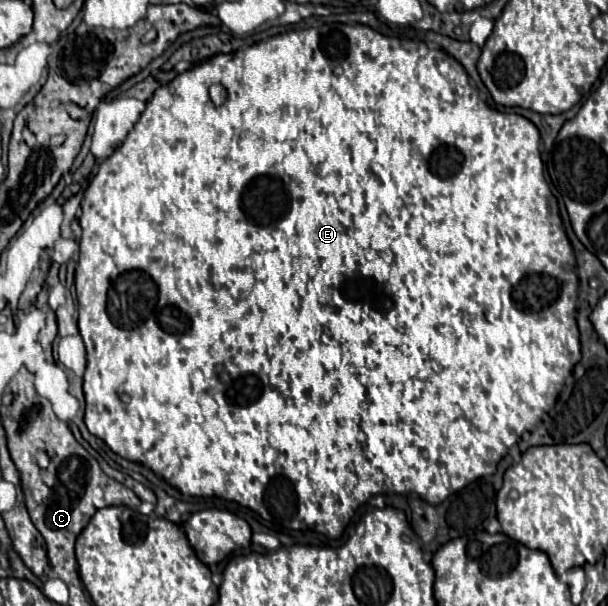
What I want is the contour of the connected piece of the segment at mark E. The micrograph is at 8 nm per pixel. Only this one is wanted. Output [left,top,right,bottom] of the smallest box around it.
[75,24,581,538]

